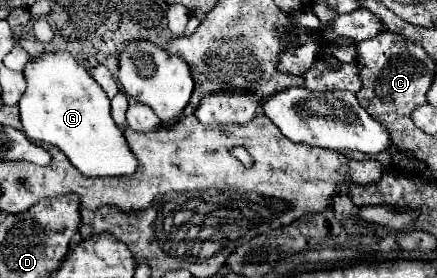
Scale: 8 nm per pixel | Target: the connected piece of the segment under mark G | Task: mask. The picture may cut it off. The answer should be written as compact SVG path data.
M45 51L29 59L23 77L27 89L19 99L19 117L31 141L59 147L87 177L121 177L137 169L135 155L109 115L109 97L69 51Z

